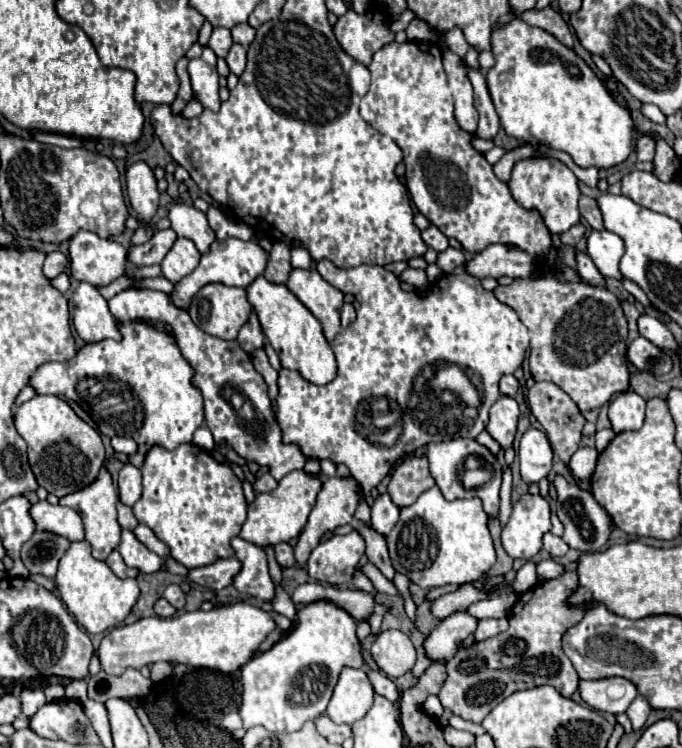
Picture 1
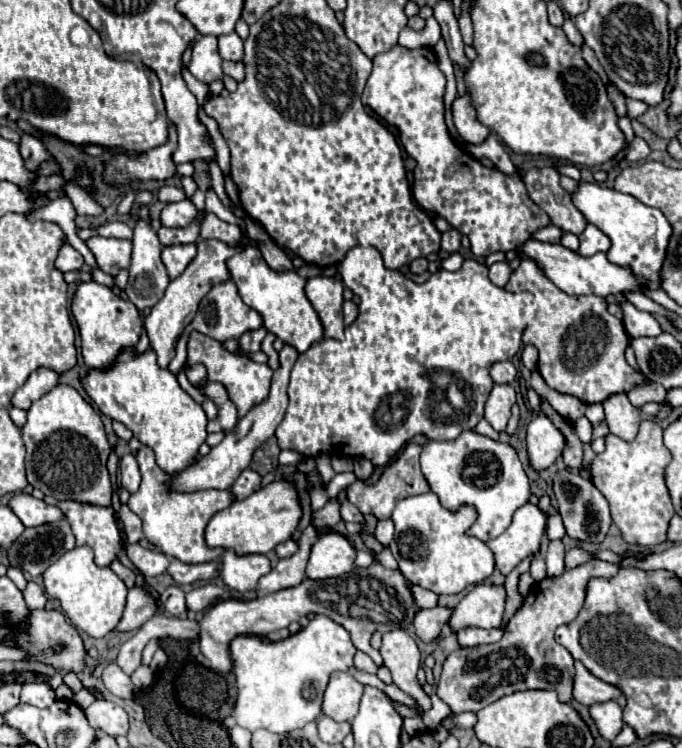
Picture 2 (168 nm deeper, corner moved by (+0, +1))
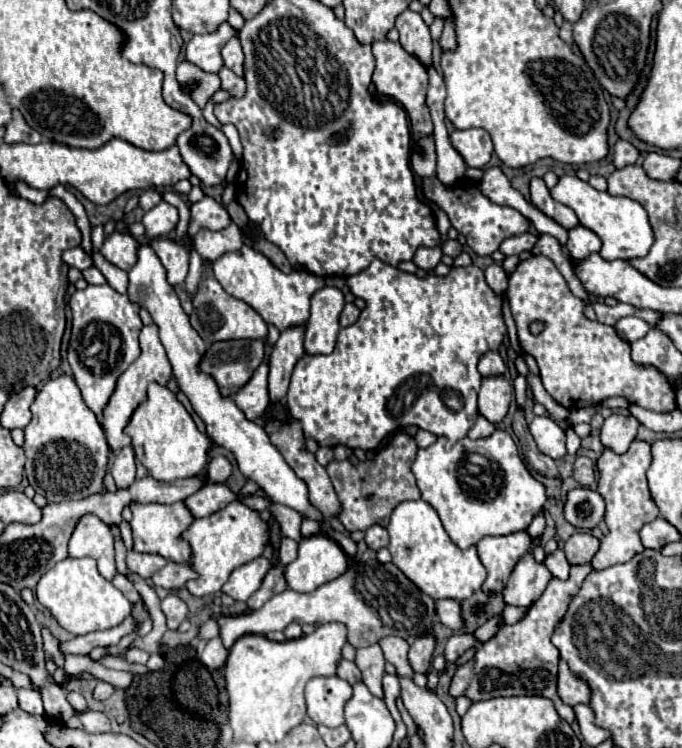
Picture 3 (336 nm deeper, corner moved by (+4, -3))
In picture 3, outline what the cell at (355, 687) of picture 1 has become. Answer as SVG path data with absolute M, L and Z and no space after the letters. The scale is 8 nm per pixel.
M338 676L312 678L306 686L308 716L314 724L336 728L344 724L344 704L352 696L352 686Z

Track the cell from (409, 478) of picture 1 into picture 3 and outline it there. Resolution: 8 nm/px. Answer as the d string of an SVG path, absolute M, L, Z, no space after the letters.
M396 432L390 438L390 442L384 448L380 448L370 460L362 460L358 464L352 464L350 460L342 460L342 462L332 460L326 466L342 506L336 518L342 522L342 526L348 532L354 532L354 530L364 532L374 524L380 524L386 528L390 522L392 510L400 502L420 498L420 490L416 490L416 480L412 478L412 472L410 472L410 466L416 458L416 450L418 446L412 436L404 432Z

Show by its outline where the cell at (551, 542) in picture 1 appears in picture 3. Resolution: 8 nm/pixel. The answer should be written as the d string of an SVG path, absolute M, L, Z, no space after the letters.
M558 548L556 552L552 552L546 560L544 560L544 564L546 564L546 568L552 572L552 576L556 576L556 578L560 578L560 580L568 579L568 570L570 570L570 564L568 564L568 560L566 560L566 556L564 556L564 552Z

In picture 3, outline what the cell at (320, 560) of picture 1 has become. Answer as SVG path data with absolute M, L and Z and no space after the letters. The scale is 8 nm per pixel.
M314 534L300 542L298 558L284 566L284 578L288 588L296 592L312 592L324 582L330 582L344 574L348 568L348 556L332 538Z

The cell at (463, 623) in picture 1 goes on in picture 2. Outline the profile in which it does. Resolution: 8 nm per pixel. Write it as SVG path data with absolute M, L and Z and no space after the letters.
M478 584L454 608L448 624L454 632L464 628L496 628L502 624L504 602L504 586Z

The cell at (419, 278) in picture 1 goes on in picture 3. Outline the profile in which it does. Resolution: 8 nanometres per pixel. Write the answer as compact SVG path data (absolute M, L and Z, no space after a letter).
M444 236L444 238L440 240L440 244L434 246L434 248L428 248L428 246L418 248L416 254L414 254L414 264L416 264L418 268L422 268L422 270L434 270L436 264L440 262L440 258L442 258L442 244L444 244L444 242L446 242L446 236Z

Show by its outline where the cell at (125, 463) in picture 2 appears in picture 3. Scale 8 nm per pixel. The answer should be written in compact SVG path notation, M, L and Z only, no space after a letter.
M126 446L120 452L116 452L110 472L112 472L118 488L120 486L130 486L134 482L136 464L134 464L134 450L132 450L132 446Z

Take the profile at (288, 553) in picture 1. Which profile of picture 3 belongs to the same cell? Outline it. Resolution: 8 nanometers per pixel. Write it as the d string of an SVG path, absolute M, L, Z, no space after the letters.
M282 538L280 550L278 550L280 564L286 566L286 564L290 564L292 560L296 560L296 556L298 556L298 544L296 544L294 540L290 540L290 538Z

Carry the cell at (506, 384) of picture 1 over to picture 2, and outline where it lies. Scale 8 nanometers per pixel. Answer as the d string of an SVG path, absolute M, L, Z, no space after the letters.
M496 362L492 368L490 368L490 376L496 384L512 384L518 376L516 368L512 362Z

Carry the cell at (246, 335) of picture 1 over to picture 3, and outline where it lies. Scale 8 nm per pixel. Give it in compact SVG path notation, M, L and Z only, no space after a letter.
M214 342L202 356L200 370L216 380L224 398L248 384L264 360L264 342Z

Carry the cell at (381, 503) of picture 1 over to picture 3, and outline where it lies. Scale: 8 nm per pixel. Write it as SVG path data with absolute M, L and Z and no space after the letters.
M370 526L366 532L364 532L364 542L368 544L368 548L372 550L380 550L384 546L388 546L388 532L386 528L382 526Z

